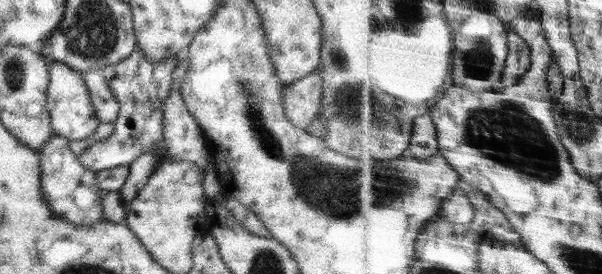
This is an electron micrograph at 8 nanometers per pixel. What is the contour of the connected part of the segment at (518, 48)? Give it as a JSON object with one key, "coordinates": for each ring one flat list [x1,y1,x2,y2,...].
{"coordinates":[[510,31,509,39,511,40,511,54,507,60,507,70,503,79,506,87,518,85,532,68,532,45,514,31]]}

